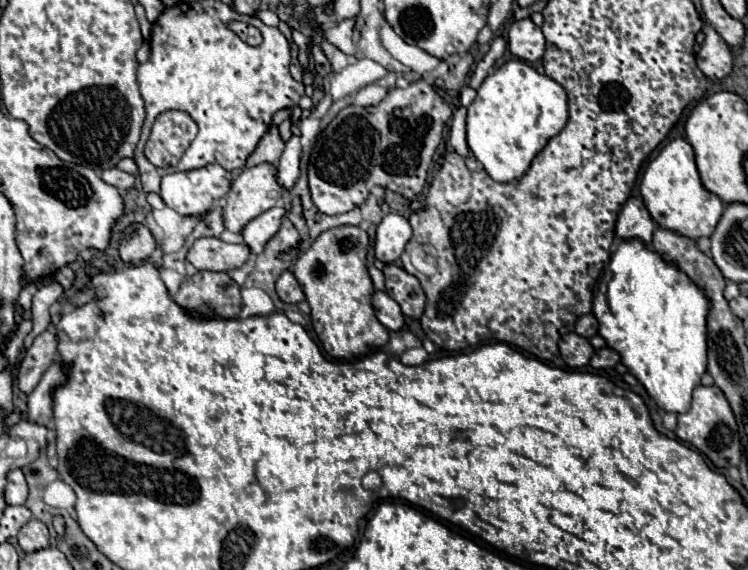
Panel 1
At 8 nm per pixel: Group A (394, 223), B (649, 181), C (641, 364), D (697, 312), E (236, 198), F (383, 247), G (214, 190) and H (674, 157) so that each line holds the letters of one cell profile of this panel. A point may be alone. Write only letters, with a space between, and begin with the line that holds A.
A F
B H
C D
E
G

